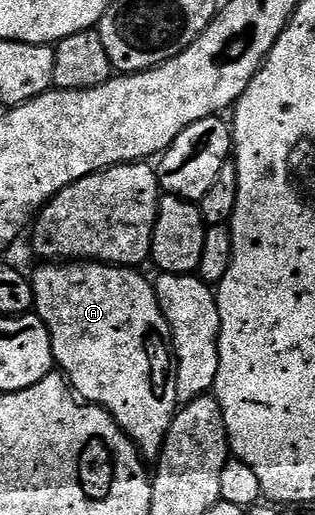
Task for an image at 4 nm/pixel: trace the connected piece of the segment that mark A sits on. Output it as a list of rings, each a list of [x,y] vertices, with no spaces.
[[[47,261],[35,271],[35,275],[30,276],[35,294],[34,314],[39,316],[39,320],[44,323],[51,334],[51,344],[58,370],[66,375],[68,383],[71,384],[76,396],[88,404],[103,407],[110,411],[122,431],[124,431],[135,446],[138,447],[140,455],[144,460],[158,460],[159,455],[163,452],[165,437],[169,425],[175,419],[175,413],[179,410],[179,394],[177,393],[177,377],[175,376],[175,360],[173,358],[173,344],[171,341],[171,330],[169,321],[165,321],[163,310],[159,304],[158,297],[155,296],[155,289],[152,280],[146,279],[143,275],[138,275],[138,270],[132,269],[127,265],[112,265],[98,261]]]

